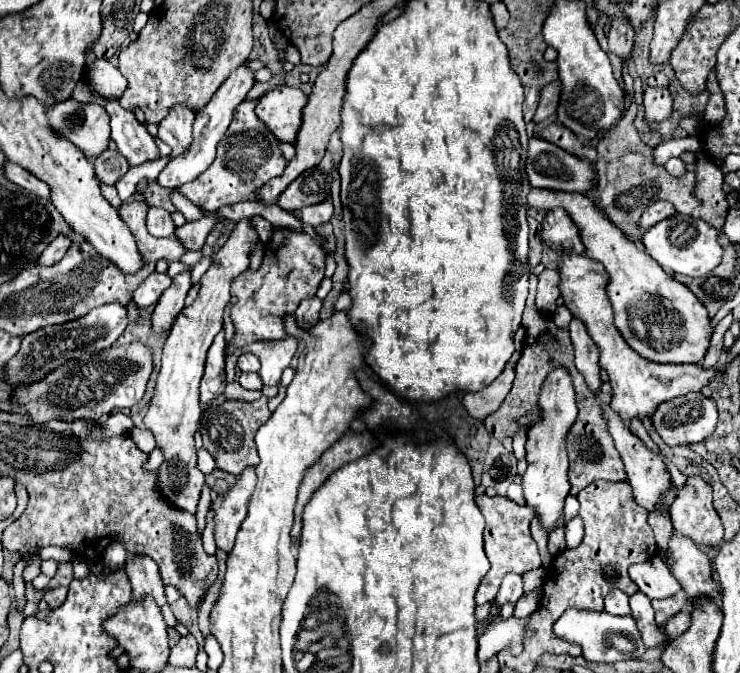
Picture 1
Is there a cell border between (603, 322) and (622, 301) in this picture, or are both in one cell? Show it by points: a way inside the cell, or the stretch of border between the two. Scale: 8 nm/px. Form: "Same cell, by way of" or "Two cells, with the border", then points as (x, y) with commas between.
Two cells, with the border (603, 267), (610, 275), (607, 293), (614, 311), (615, 325), (621, 332), (621, 335), (623, 335), (623, 339), (633, 349)

